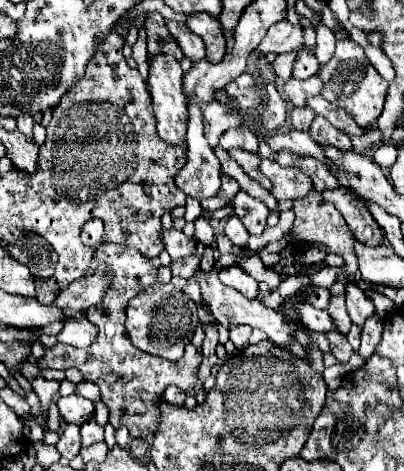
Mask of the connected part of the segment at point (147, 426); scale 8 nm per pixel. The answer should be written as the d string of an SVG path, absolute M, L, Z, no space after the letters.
M103 243L93 255L89 271L93 271L95 265L99 265L99 261L107 261L107 265L111 265L113 269L113 275L111 275L111 289L107 291L107 297L103 297L99 307L91 307L87 315L87 319L99 329L95 343L87 349L55 345L51 349L45 349L45 355L37 361L41 369L77 367L83 373L85 381L93 381L95 385L99 385L101 401L107 405L109 423L115 429L127 427L131 437L149 437L155 433L155 425L159 425L159 411L155 409L155 397L161 397L167 385L177 385L185 393L193 393L193 389L197 387L197 367L201 363L201 353L193 345L187 345L185 355L179 361L167 361L135 349L127 339L125 309L127 303L143 287L157 283L159 263L147 259L143 253L131 249L129 245L117 245L117 243Z

